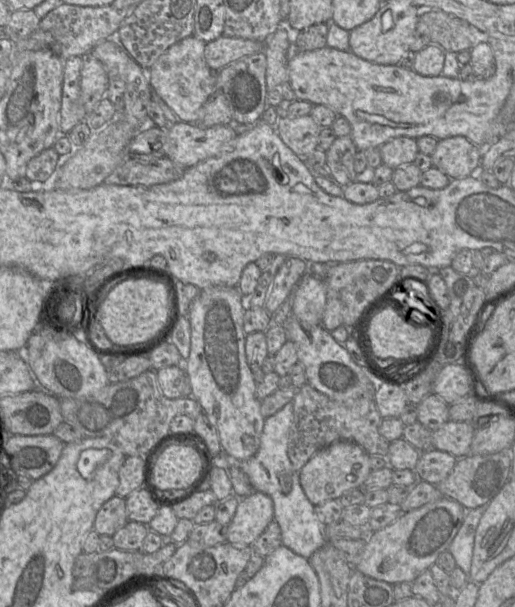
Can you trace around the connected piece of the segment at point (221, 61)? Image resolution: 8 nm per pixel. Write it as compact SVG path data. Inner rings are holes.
M221 36L206 43L204 56L207 65L213 71L218 71L241 58L262 52L264 42Z

